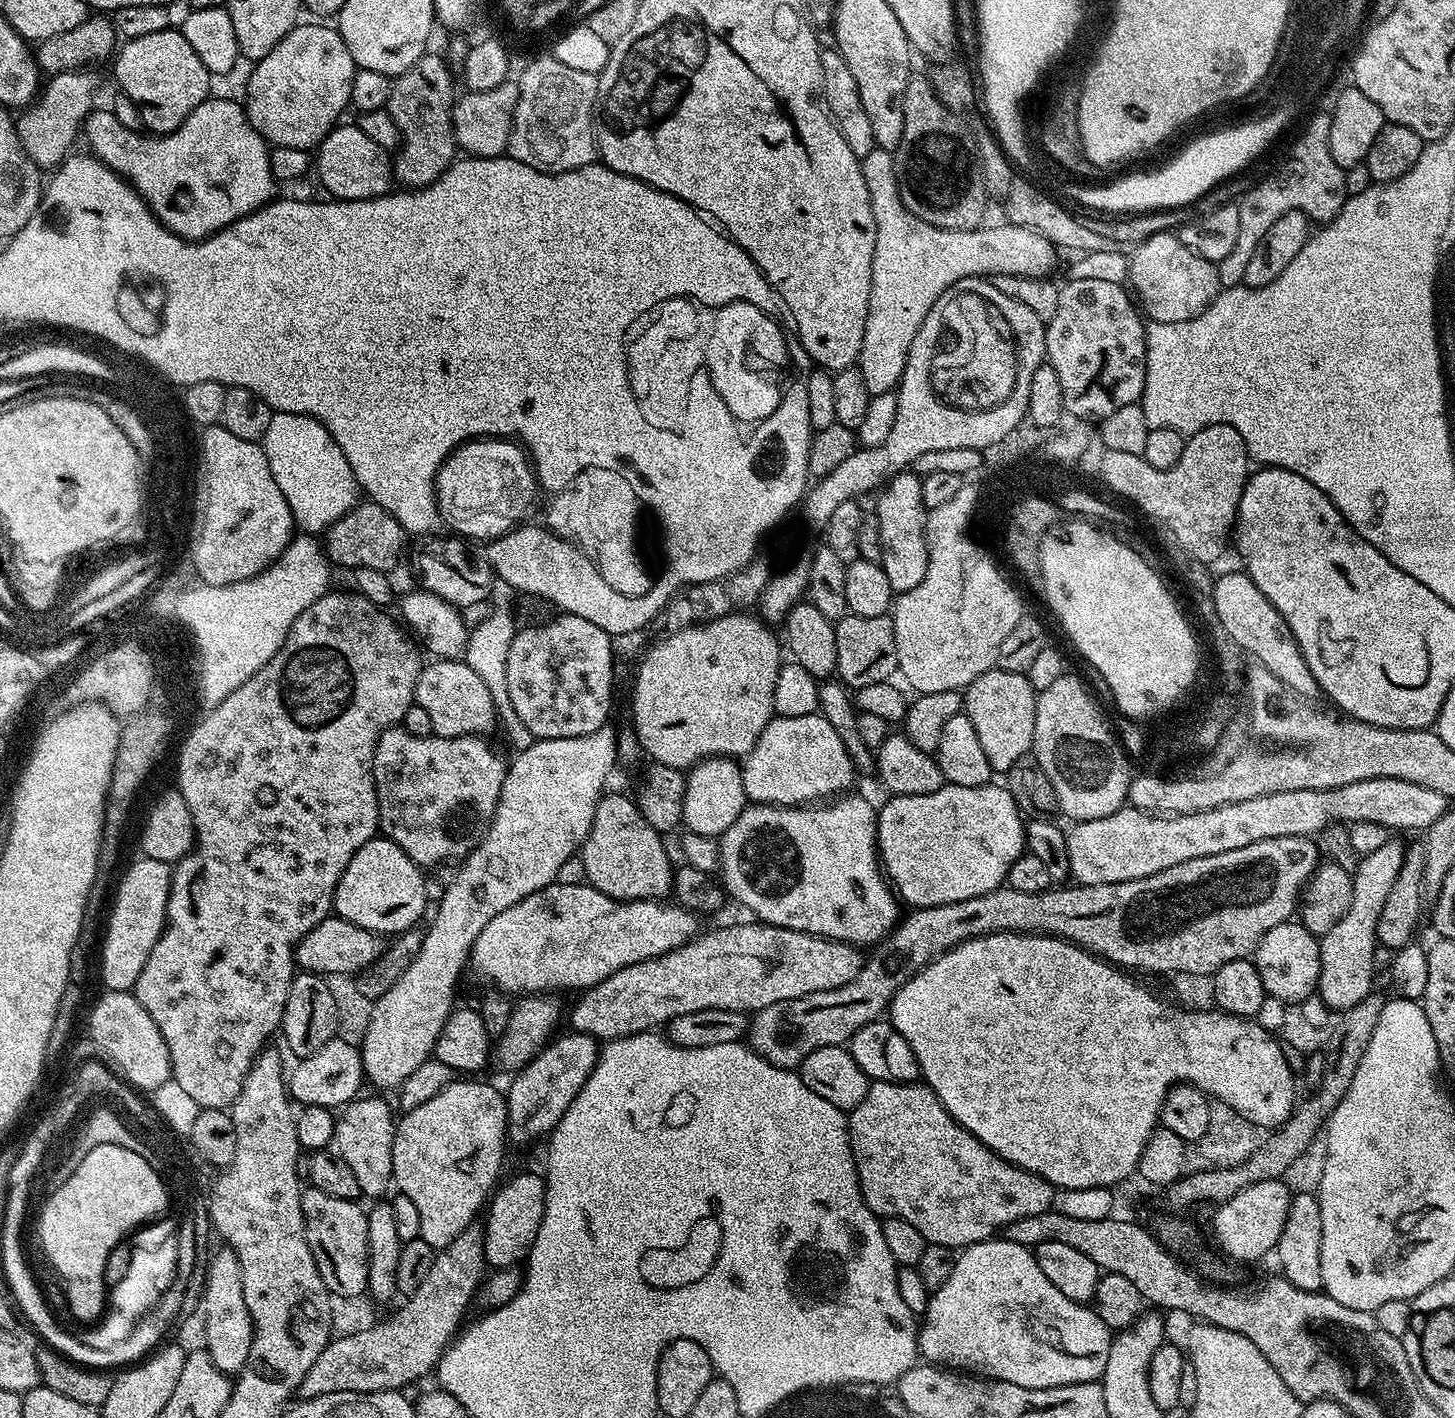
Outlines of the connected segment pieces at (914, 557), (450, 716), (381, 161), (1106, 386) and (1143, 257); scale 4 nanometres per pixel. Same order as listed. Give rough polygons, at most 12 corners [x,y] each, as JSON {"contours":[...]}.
{"contours":[[[921,477],[879,489],[878,563],[893,593],[926,578],[928,512]],[[460,658],[418,674],[414,703],[434,733],[484,736],[498,724],[490,689]],[[355,123],[333,128],[314,172],[337,200],[394,188],[389,149]],[[1060,288],[1046,362],[1069,417],[1143,397],[1146,324],[1129,289]],[[1171,231],[1135,247],[1131,289],[1151,321],[1193,320],[1218,266]]]}

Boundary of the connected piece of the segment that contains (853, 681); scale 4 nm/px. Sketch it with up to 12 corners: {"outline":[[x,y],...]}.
{"outline":[[891,615],[835,621],[836,672],[849,689],[891,681]]}

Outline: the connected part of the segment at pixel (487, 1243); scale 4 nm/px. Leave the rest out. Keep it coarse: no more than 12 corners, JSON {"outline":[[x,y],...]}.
{"outline":[[524,1172],[489,1199],[484,1259],[527,1261],[546,1206],[546,1180]]}

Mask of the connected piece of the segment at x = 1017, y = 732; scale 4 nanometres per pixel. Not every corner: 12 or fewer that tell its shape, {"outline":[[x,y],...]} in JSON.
{"outline":[[993,666],[963,689],[993,773],[1034,742],[1037,691]]}

